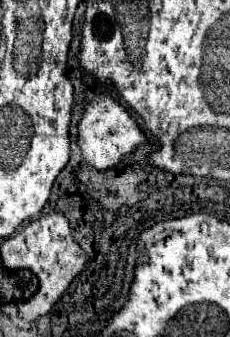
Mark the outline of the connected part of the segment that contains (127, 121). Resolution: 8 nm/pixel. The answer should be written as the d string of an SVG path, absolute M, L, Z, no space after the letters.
M99 93L93 97L93 101L89 101L77 123L77 143L87 163L91 163L95 169L109 169L115 167L123 157L133 155L141 145L145 145L147 137L131 117L131 113L113 95Z

